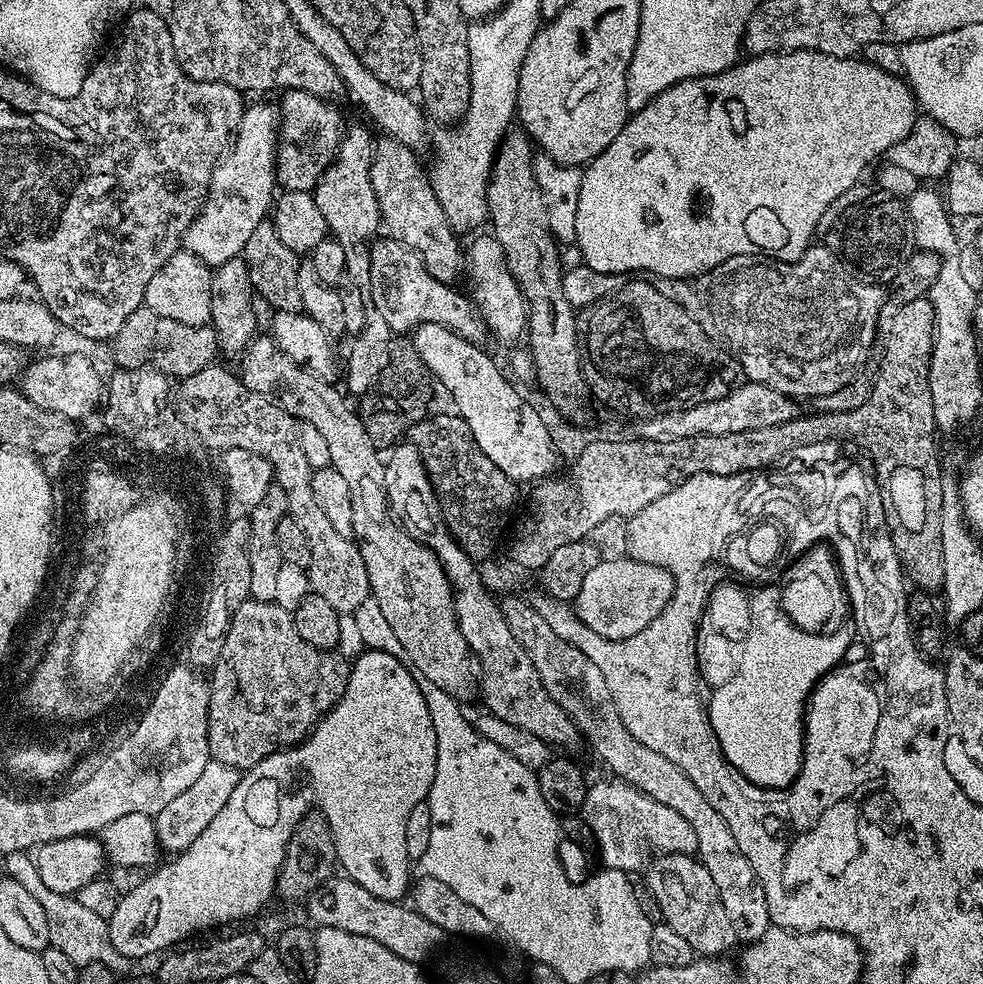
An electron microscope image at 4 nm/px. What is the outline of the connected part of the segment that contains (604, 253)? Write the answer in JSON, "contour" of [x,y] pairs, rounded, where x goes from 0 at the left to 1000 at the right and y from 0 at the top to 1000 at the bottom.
{"contour":[[[784,53],[774,57],[761,57],[738,73],[684,85],[673,91],[673,96],[666,98],[656,110],[640,117],[629,140],[625,140],[625,144],[621,144],[621,148],[616,148],[616,152],[612,152],[612,157],[604,160],[593,172],[592,193],[588,199],[585,251],[590,252],[594,259],[593,267],[605,276],[655,278],[655,275],[659,275],[664,276],[664,282],[677,280],[683,285],[709,280],[739,266],[739,262],[744,260],[779,260],[786,264],[810,264],[827,247],[826,240],[831,239],[833,223],[844,205],[876,186],[875,178],[878,177],[879,170],[887,166],[890,168],[910,145],[926,136],[933,123],[934,107],[923,81],[909,75],[901,75],[901,71],[893,71],[893,67],[881,64],[878,59],[852,59],[835,53]]]}

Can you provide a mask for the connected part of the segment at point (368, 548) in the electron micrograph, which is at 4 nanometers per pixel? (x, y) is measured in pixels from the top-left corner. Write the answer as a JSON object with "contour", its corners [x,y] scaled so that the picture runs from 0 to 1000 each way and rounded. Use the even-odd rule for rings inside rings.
{"contour":[[[272,340],[257,342],[255,349],[246,357],[244,368],[242,381],[245,389],[262,400],[275,403],[285,415],[290,415],[294,423],[319,433],[319,437],[323,437],[323,441],[332,445],[332,454],[336,457],[336,474],[344,478],[348,486],[352,486],[352,494],[356,497],[356,514],[360,518],[358,545],[366,555],[368,571],[372,571],[376,604],[383,609],[390,626],[401,639],[405,652],[409,652],[415,671],[422,679],[429,681],[429,685],[433,685],[433,689],[437,689],[442,697],[454,701],[454,705],[458,705],[464,711],[475,713],[479,707],[483,708],[488,698],[488,674],[478,661],[474,648],[468,643],[460,593],[456,590],[456,584],[452,582],[452,576],[446,566],[429,550],[423,548],[418,540],[408,536],[399,523],[391,489],[392,468],[376,449],[376,441],[372,441],[368,433],[365,418],[359,412],[358,415],[354,412],[355,403],[349,397],[346,399],[341,394],[341,389],[323,384],[310,371],[299,368],[286,358]]]}

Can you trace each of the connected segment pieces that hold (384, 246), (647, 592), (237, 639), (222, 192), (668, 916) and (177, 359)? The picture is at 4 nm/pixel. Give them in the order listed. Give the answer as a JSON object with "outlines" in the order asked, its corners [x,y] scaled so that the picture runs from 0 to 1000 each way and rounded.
{"outlines":[[[[390,243],[377,245],[374,254],[376,278],[372,289],[377,312],[383,313],[389,323],[393,323],[393,331],[397,331],[400,338],[415,339],[424,329],[445,329],[465,337],[480,350],[488,350],[491,341],[494,341],[494,334],[479,304],[463,297],[459,288],[442,283],[442,278],[437,278],[431,269],[431,263],[421,258],[421,254],[404,244]]],[[[611,567],[608,575],[604,575],[600,583],[596,583],[596,588],[586,605],[584,617],[586,627],[596,632],[596,636],[600,636],[604,644],[612,644],[612,648],[617,650],[636,650],[657,640],[657,636],[661,636],[661,632],[664,632],[665,628],[677,620],[687,602],[689,601],[686,587],[675,577],[661,575],[657,571],[649,571],[642,567],[636,567],[636,569]]],[[[249,614],[240,623],[220,686],[212,696],[212,767],[219,775],[251,783],[275,765],[308,756],[314,744],[348,709],[354,696],[356,675],[341,661],[315,657],[303,644],[301,628],[287,616]]],[[[273,106],[249,109],[238,141],[228,158],[216,168],[216,180],[202,215],[187,235],[185,248],[200,264],[219,270],[241,263],[250,245],[279,207],[281,152],[283,149],[283,114]]],[[[694,866],[668,869],[658,879],[657,893],[665,913],[669,913],[674,938],[680,939],[682,945],[694,949],[694,953],[702,957],[705,968],[716,974],[732,974],[745,962],[750,962],[747,941],[739,930],[739,921],[734,921],[730,899],[726,892],[722,892],[722,884],[718,884],[707,869]]],[[[145,311],[124,327],[124,333],[112,353],[122,374],[155,374],[166,382],[201,380],[201,376],[212,373],[222,362],[220,336],[214,331],[189,331],[185,327],[177,327],[177,323],[165,323]]]]}

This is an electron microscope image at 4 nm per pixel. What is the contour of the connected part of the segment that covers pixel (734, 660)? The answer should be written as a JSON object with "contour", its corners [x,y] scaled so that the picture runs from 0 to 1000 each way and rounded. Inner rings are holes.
{"contour":[[[747,591],[732,592],[720,603],[719,614],[714,627],[709,631],[707,657],[709,682],[712,685],[713,692],[719,698],[722,696],[722,699],[726,701],[745,691],[754,671],[754,655],[761,646],[761,640],[763,640],[764,607],[761,602],[759,604],[753,597],[743,592]]]}

